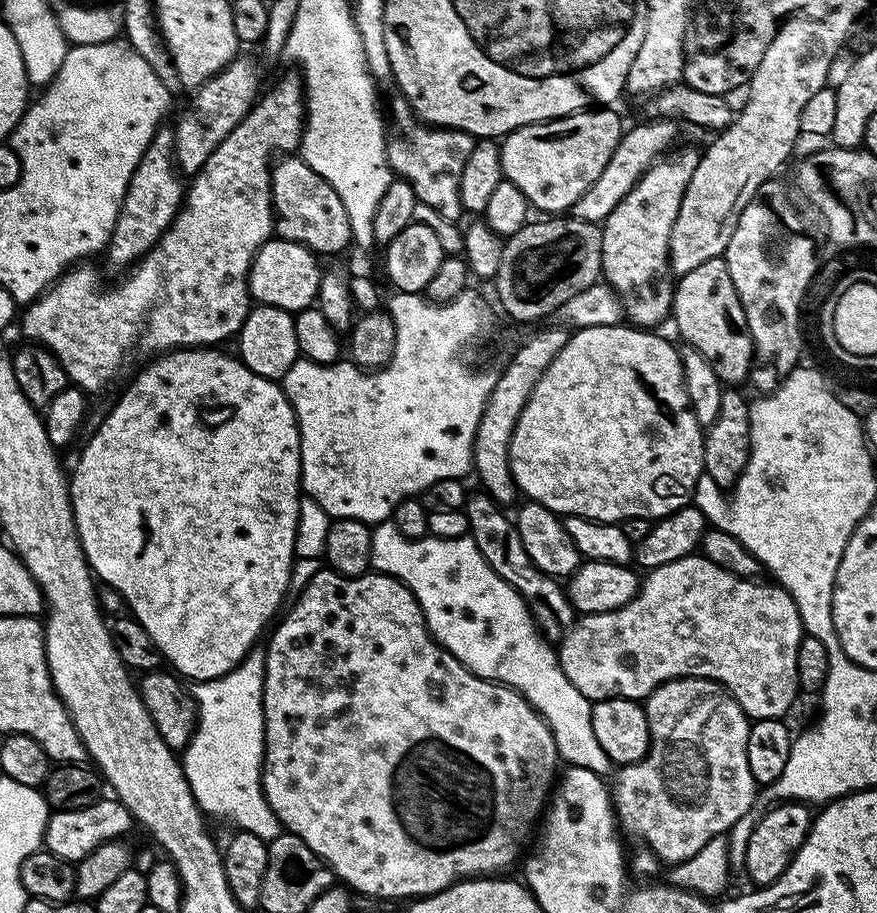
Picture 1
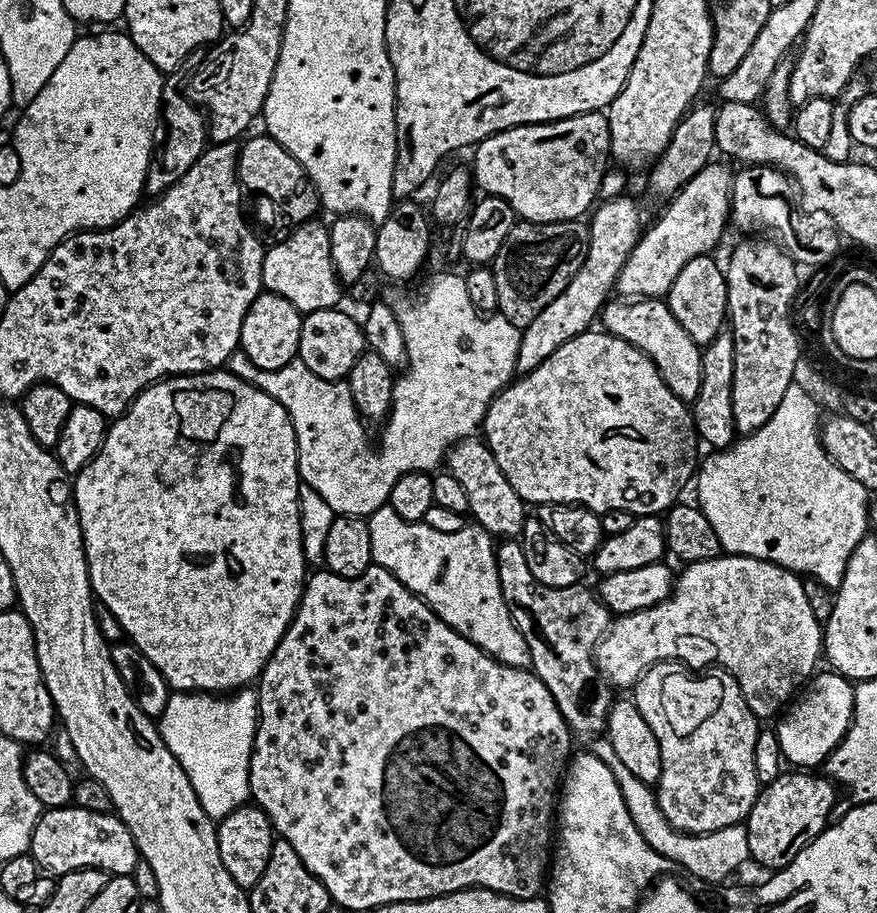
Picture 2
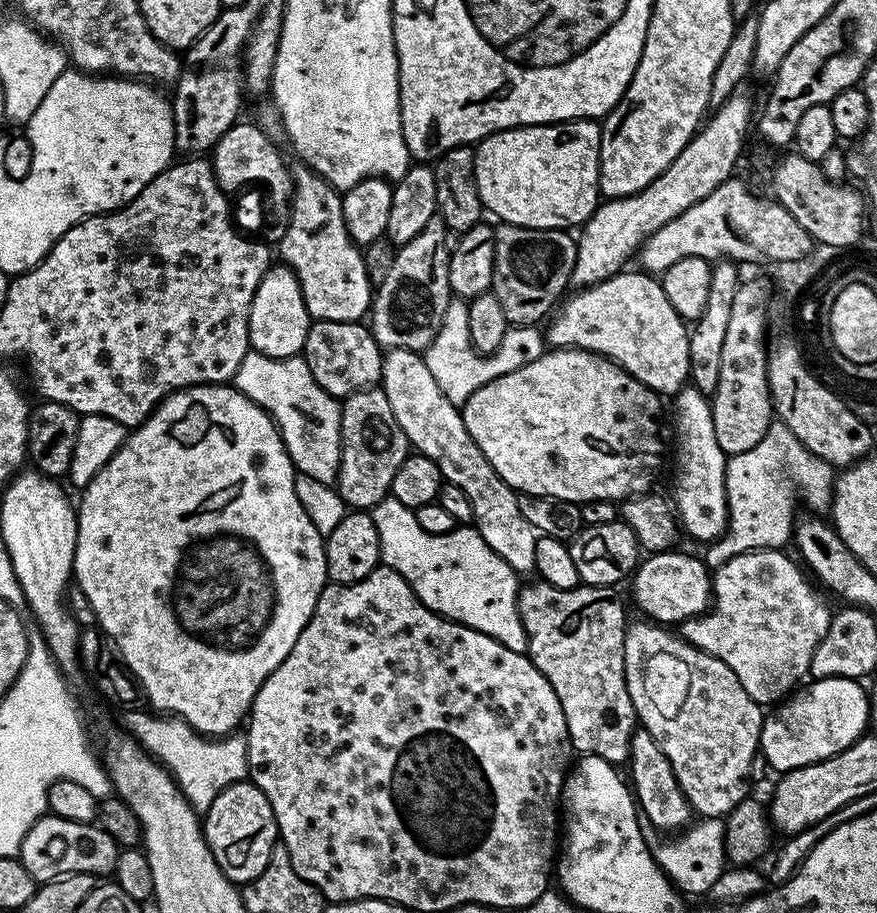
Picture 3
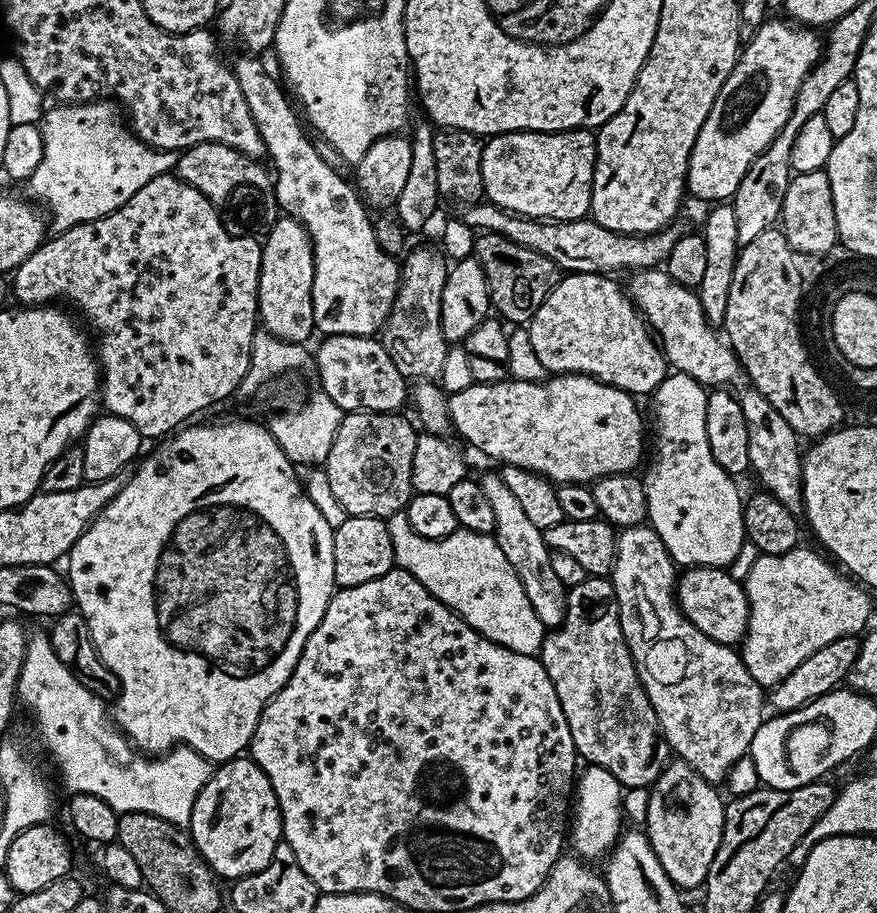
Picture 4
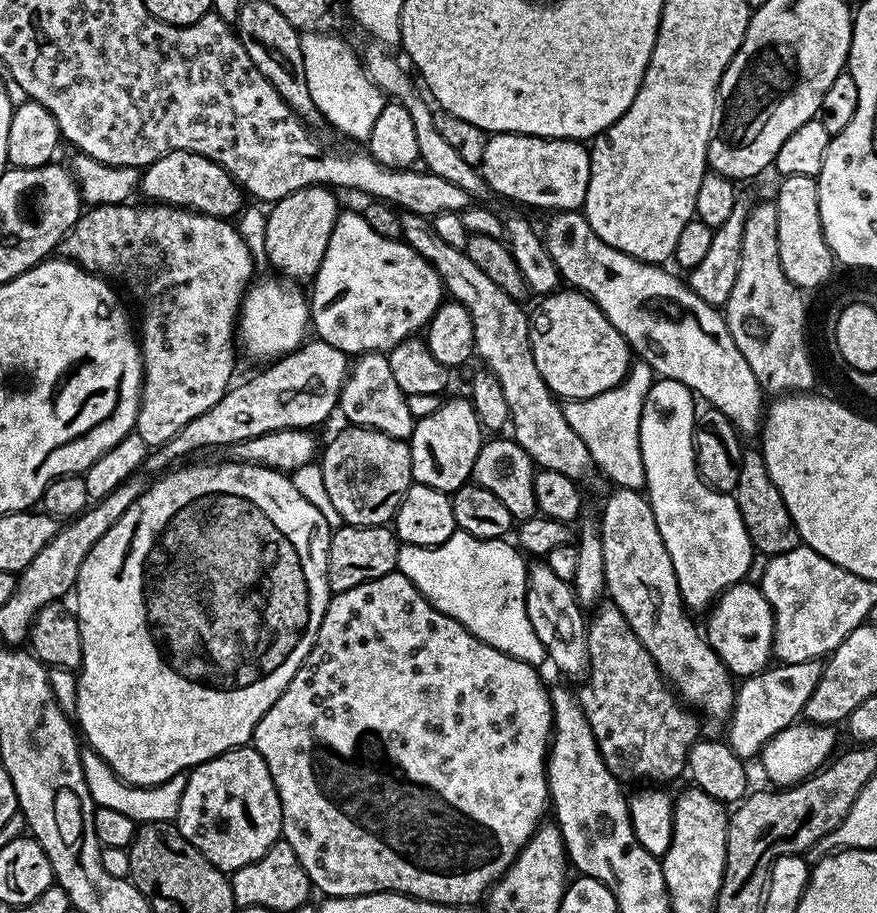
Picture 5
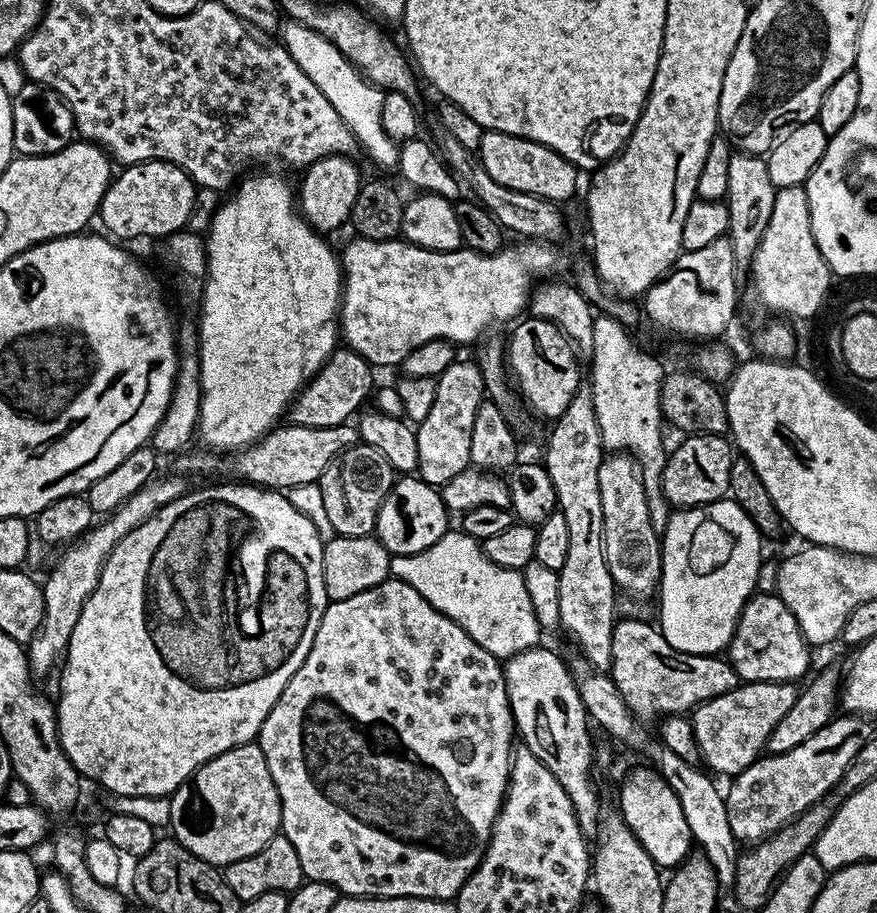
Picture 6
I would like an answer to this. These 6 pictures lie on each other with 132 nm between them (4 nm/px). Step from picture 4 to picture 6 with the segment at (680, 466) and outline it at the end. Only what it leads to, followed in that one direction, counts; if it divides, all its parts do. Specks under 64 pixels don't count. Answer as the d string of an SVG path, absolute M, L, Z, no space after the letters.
M731 498L673 511L660 545L660 633L686 654L715 656L732 641L746 602L757 591L762 535Z

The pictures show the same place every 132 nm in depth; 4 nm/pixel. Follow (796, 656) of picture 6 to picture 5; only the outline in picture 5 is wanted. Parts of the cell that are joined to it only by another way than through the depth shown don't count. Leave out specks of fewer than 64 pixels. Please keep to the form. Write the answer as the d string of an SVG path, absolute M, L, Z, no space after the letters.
M747 582L731 584L716 597L708 614L708 632L706 628L708 645L716 651L718 658L733 677L747 678L769 667L774 656L772 643L776 623L770 602L766 602L766 594L762 594L759 584Z

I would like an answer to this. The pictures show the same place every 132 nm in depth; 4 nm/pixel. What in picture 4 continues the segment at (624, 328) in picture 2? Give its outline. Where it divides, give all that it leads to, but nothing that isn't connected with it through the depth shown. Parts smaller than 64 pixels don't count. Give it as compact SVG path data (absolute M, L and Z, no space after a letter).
M569 272L561 275L546 302L538 306L538 314L528 321L526 331L545 373L593 376L595 380L631 392L637 398L647 397L669 375L670 365L664 359L664 349L660 347L657 337L632 303L632 297L621 285L619 288L612 284L612 280L611 275L598 272Z

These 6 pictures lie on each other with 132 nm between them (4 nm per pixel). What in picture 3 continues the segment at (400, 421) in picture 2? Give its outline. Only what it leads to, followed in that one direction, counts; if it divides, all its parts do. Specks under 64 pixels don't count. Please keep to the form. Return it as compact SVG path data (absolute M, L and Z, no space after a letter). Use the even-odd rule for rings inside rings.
M453 299L444 315L440 333L422 353L426 366L430 366L430 374L434 374L442 394L446 394L446 398L450 398L450 402L457 406L463 406L470 398L470 394L486 386L486 382L494 378L502 378L502 374L510 374L510 370L518 370L534 362L546 351L546 340L539 327L512 326L502 338L501 345L493 353L481 355L471 344L467 312L468 305L463 299ZM250 350L242 358L242 366L238 366L234 377L234 387L272 417L277 430L280 431L280 436L284 439L284 445L292 459L292 467L299 475L318 478L318 482L326 484L337 483L340 474L341 401L337 397L326 394L326 390L322 390L322 386L314 382L314 374L310 374L310 366L306 366L303 355L279 360Z

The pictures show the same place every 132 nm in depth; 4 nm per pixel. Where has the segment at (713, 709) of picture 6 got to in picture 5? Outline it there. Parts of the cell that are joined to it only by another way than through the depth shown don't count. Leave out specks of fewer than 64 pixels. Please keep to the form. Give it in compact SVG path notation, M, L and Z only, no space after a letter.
M820 660L793 664L780 662L775 666L747 677L737 687L736 704L726 721L726 743L745 762L751 761L751 756L759 757L766 744L780 731L801 719L806 702L810 702L810 694L814 694L814 686L818 686L818 678L822 678L824 669Z

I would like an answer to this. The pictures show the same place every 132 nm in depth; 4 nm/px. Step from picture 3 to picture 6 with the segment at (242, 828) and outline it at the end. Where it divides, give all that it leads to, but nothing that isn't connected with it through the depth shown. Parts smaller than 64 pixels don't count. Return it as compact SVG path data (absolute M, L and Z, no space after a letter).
M256 742L240 744L207 760L170 797L171 835L179 844L186 846L190 854L202 858L207 864L223 866L238 862L238 858L250 858L250 854L258 854L258 850L262 850L262 846L266 846L266 842L280 831L280 795L274 786L274 778L270 778L266 754L262 754Z

